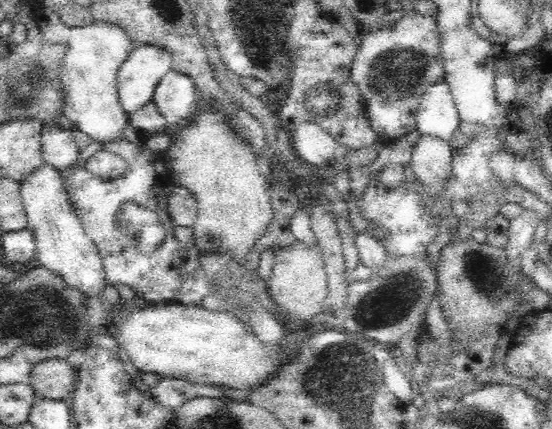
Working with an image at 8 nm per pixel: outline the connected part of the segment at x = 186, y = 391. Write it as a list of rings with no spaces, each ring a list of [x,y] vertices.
[[[159,377],[159,381],[160,383],[151,387],[151,392],[148,394],[156,403],[169,407],[172,411],[176,411],[184,402],[195,397],[216,398],[223,395],[220,386],[200,384],[186,378]]]

